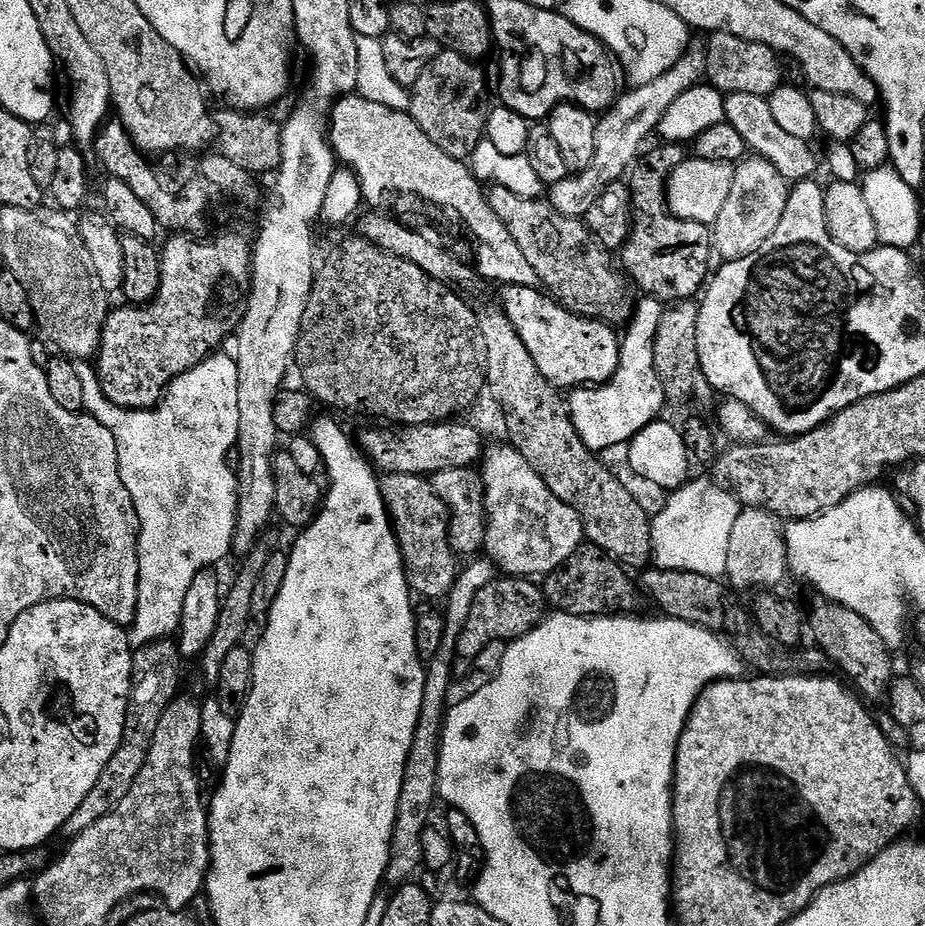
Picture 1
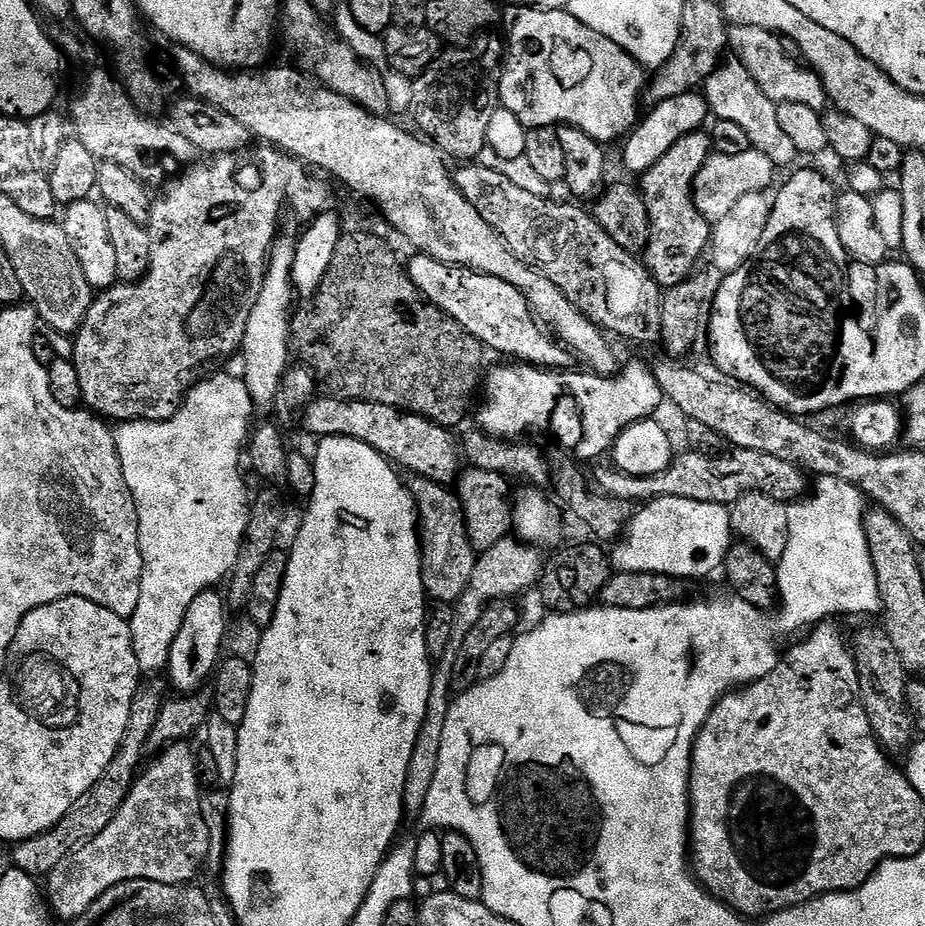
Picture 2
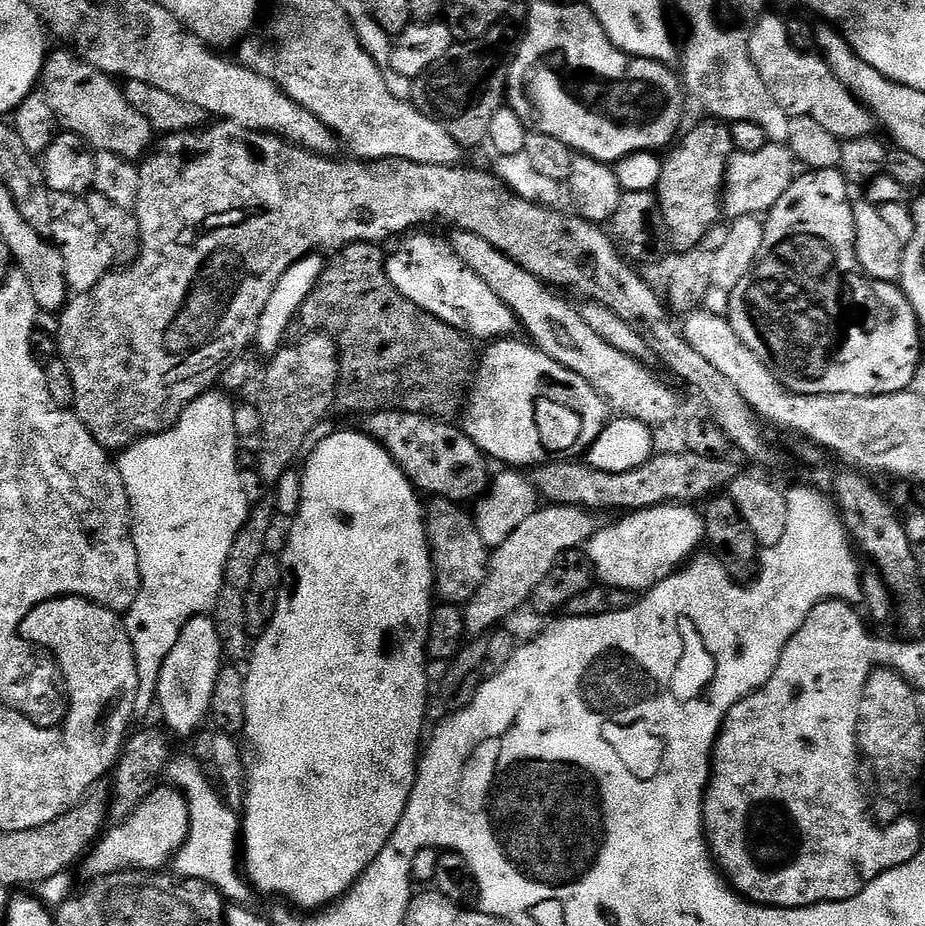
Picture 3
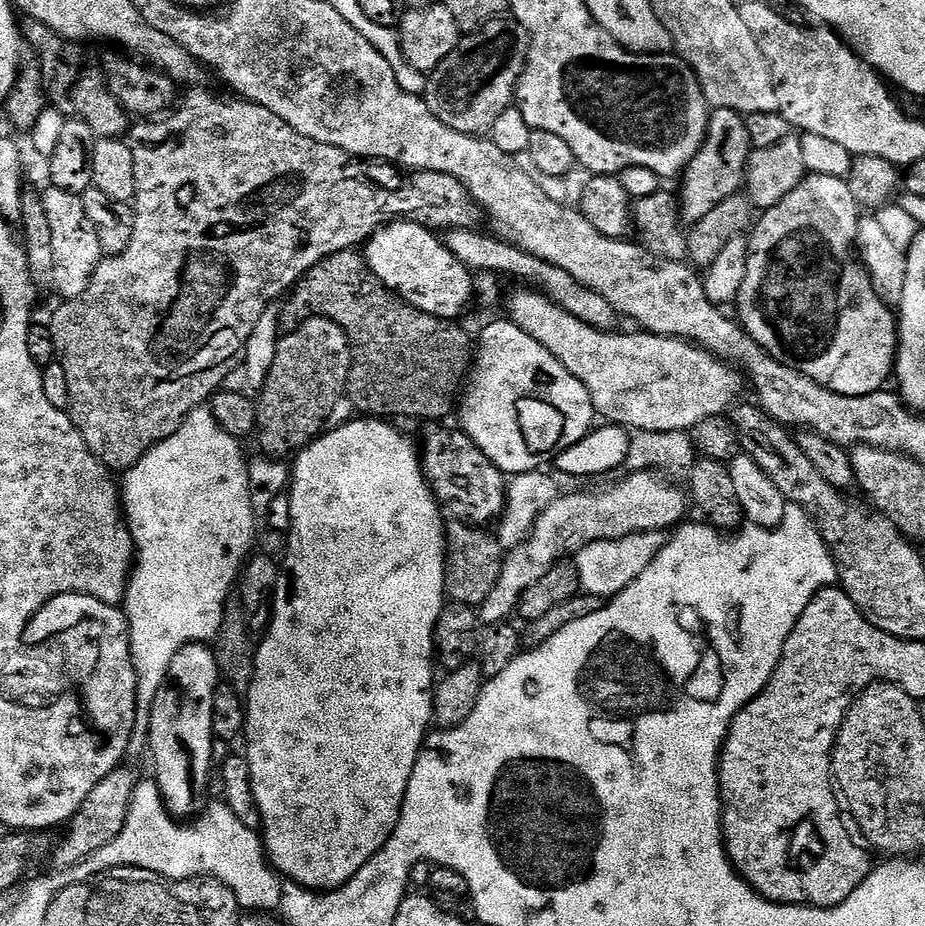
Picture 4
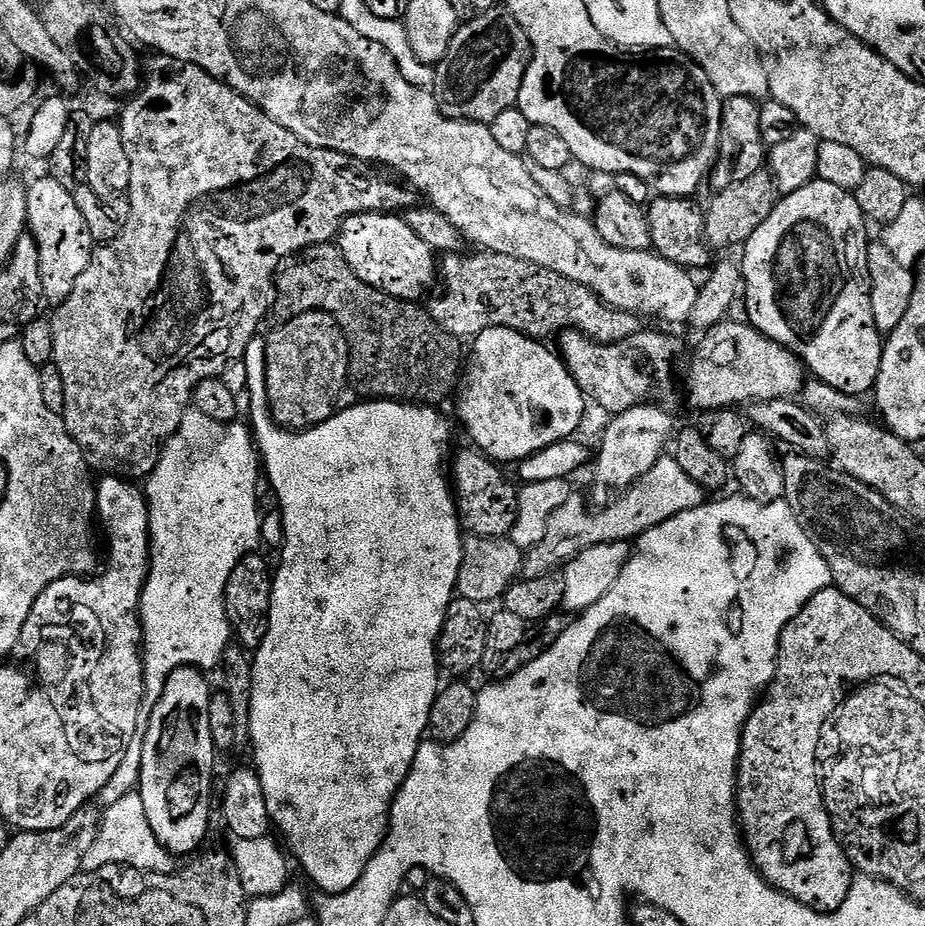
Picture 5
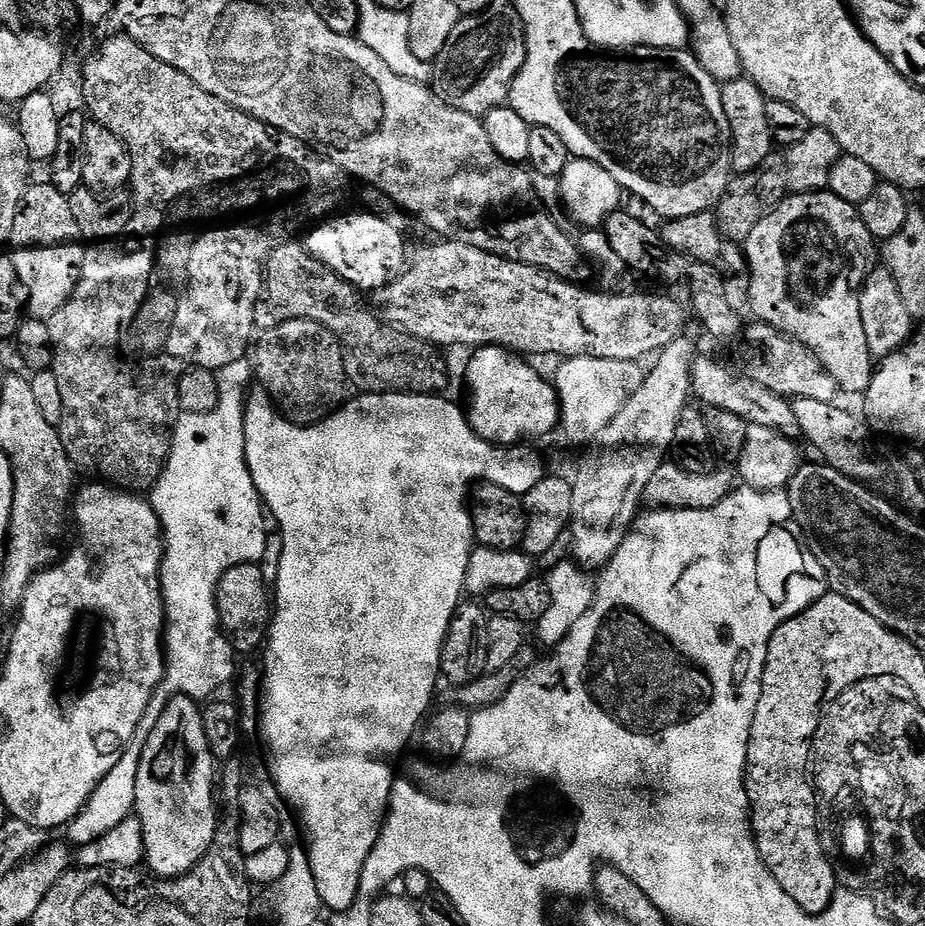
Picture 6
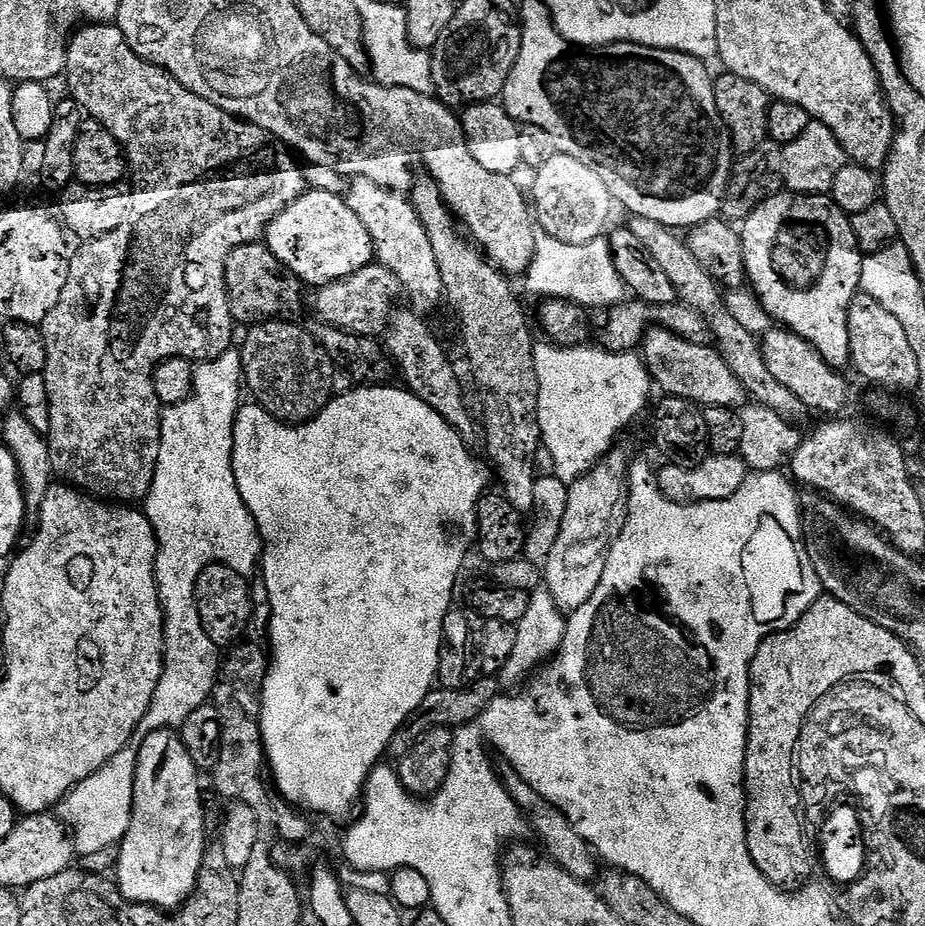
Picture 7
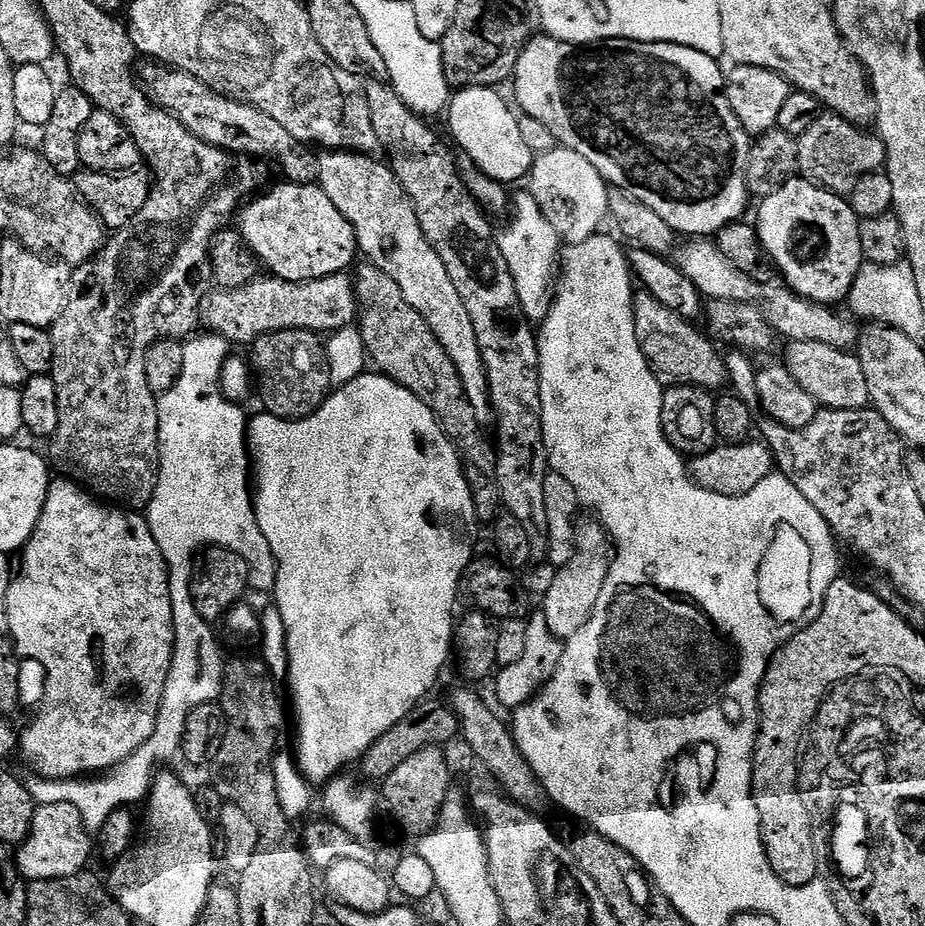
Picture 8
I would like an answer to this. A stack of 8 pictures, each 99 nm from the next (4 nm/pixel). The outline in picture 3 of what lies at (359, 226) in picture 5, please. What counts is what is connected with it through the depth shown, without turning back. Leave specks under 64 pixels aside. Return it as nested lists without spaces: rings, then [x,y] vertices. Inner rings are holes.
[[[416,230],[405,235],[400,242],[401,244],[393,252],[389,251],[387,253],[386,267],[390,282],[407,300],[414,302],[422,310],[426,310],[432,316],[446,322],[450,327],[457,328],[458,331],[475,338],[477,341],[480,339],[484,340],[483,342],[491,342],[508,338],[515,333],[512,331],[517,331],[518,321],[515,314],[510,310],[510,306],[506,306],[506,302],[494,292],[473,268],[466,266],[462,262],[462,258],[458,258],[445,241],[443,244],[438,237],[427,236],[424,230]]]

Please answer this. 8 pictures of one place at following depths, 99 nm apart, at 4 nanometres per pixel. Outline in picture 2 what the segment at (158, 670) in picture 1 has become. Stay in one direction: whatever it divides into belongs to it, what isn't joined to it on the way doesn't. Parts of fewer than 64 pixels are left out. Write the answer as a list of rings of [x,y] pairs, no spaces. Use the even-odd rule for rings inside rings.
[[[145,683],[141,686],[136,692],[136,697],[132,699],[132,713],[124,742],[120,745],[120,749],[116,752],[108,769],[105,770],[104,777],[57,822],[56,827],[51,828],[48,832],[43,832],[40,836],[19,841],[13,847],[16,849],[12,852],[11,863],[15,868],[37,878],[47,878],[71,852],[75,852],[85,842],[102,834],[102,830],[106,830],[106,826],[110,826],[114,814],[118,814],[122,802],[128,797],[128,791],[132,788],[138,775],[138,769],[141,767],[140,755],[146,752],[148,735],[154,722],[158,722],[160,707],[164,704],[165,699],[165,693],[160,693],[158,685]]]

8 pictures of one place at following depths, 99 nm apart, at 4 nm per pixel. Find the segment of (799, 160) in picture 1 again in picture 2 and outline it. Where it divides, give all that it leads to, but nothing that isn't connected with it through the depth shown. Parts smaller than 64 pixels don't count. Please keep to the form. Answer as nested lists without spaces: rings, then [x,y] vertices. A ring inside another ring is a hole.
[[[732,58],[727,62],[721,63],[716,72],[710,74],[707,81],[702,85],[702,95],[708,103],[709,113],[716,120],[725,120],[730,122],[733,129],[744,131],[744,136],[749,140],[751,147],[757,152],[766,154],[774,166],[780,164],[795,165],[798,159],[798,153],[794,142],[782,131],[782,126],[778,123],[778,107],[770,98],[762,94],[756,81],[745,72],[740,65],[740,61]]]

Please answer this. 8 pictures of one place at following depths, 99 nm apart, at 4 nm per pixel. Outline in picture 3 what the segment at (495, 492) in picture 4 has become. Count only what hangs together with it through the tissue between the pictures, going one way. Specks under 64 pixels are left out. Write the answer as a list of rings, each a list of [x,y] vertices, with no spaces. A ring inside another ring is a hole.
[[[381,409],[371,413],[365,420],[367,435],[383,445],[419,491],[424,490],[430,496],[459,504],[466,504],[468,500],[475,502],[488,491],[489,457],[459,425],[454,426],[455,423],[443,421],[439,417],[396,409]]]

